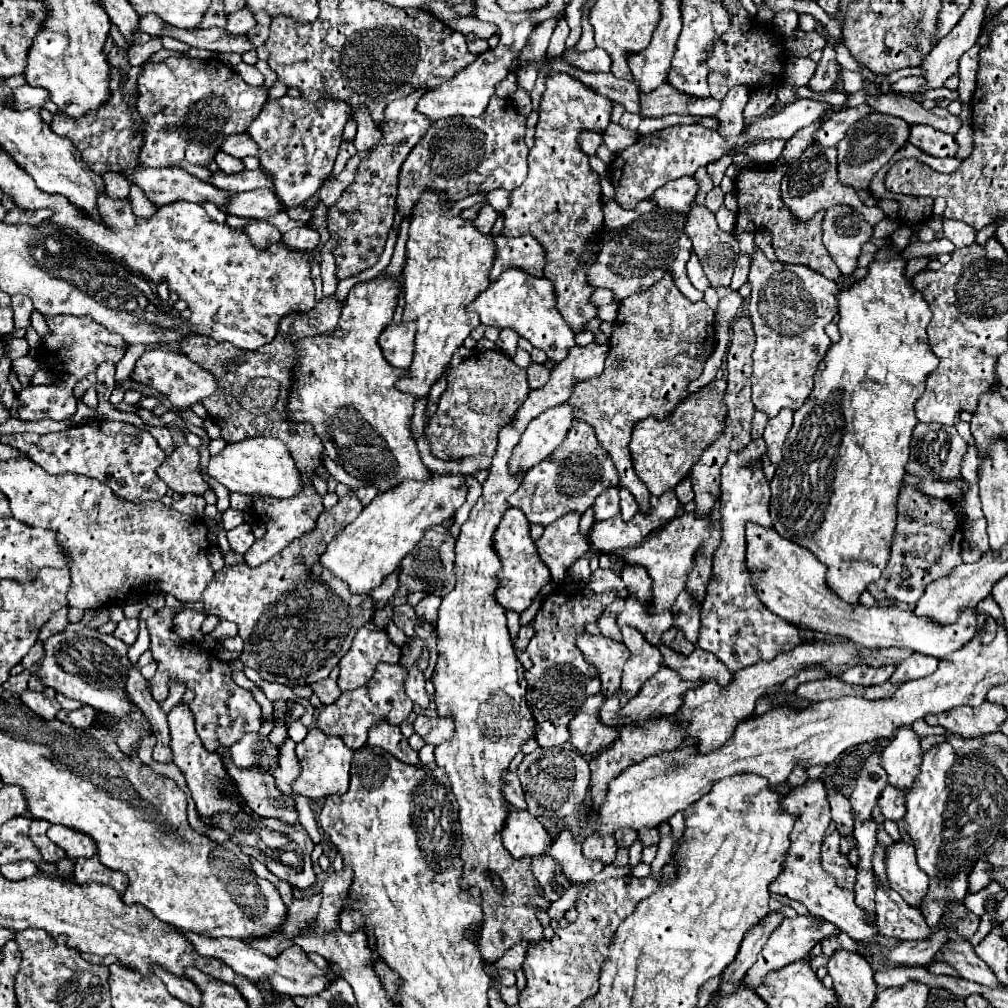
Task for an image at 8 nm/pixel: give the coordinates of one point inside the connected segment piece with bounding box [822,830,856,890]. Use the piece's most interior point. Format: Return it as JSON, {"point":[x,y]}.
{"point":[832,861]}

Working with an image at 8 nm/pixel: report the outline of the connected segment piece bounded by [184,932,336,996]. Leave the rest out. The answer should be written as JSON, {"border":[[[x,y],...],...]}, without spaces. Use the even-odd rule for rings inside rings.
{"border":[[[184,932],[184,934],[202,956],[222,960],[224,964],[232,966],[234,972],[244,974],[252,982],[268,982],[276,994],[292,994],[292,996],[320,994],[324,990],[324,986],[328,986],[336,978],[336,974],[330,968],[322,970],[314,962],[310,962],[306,952],[300,946],[290,946],[280,956],[272,958],[272,956],[266,956],[264,952],[260,952],[260,950],[254,950],[244,940],[236,940],[236,938],[202,938],[202,936],[190,934],[190,932]]]}

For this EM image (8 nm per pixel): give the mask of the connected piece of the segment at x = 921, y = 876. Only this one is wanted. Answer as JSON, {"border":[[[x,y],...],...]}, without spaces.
{"border":[[[896,842],[886,852],[886,872],[890,888],[896,890],[906,904],[920,908],[928,892],[926,872],[918,868],[916,850],[912,844]]]}

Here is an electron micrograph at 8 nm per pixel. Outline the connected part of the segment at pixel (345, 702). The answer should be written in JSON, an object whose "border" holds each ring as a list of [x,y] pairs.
{"border":[[[378,664],[372,680],[366,686],[360,686],[352,692],[342,692],[342,696],[334,702],[328,704],[320,710],[316,726],[328,734],[328,736],[338,736],[346,742],[350,748],[362,748],[366,738],[368,738],[368,728],[378,724],[380,720],[390,720],[392,724],[400,724],[402,720],[408,718],[412,712],[412,700],[404,692],[404,682],[406,682],[406,670],[400,664]]]}

